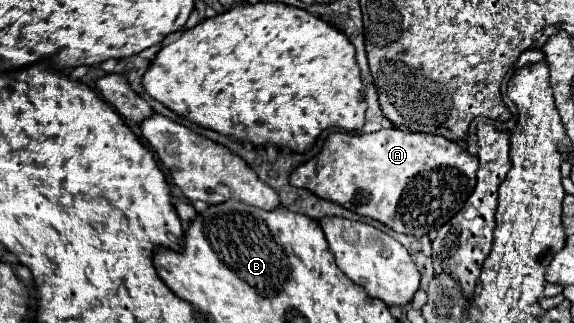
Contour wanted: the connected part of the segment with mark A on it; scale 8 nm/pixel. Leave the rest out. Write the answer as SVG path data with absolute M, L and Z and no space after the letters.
M385 128L371 134L333 132L327 136L321 152L315 158L299 164L291 172L289 184L307 188L319 198L337 202L351 212L379 220L395 232L425 236L439 230L443 222L451 220L451 216L463 208L467 196L471 196L475 188L477 168L479 162L475 156L471 156L459 144L437 134L405 132L401 128Z

